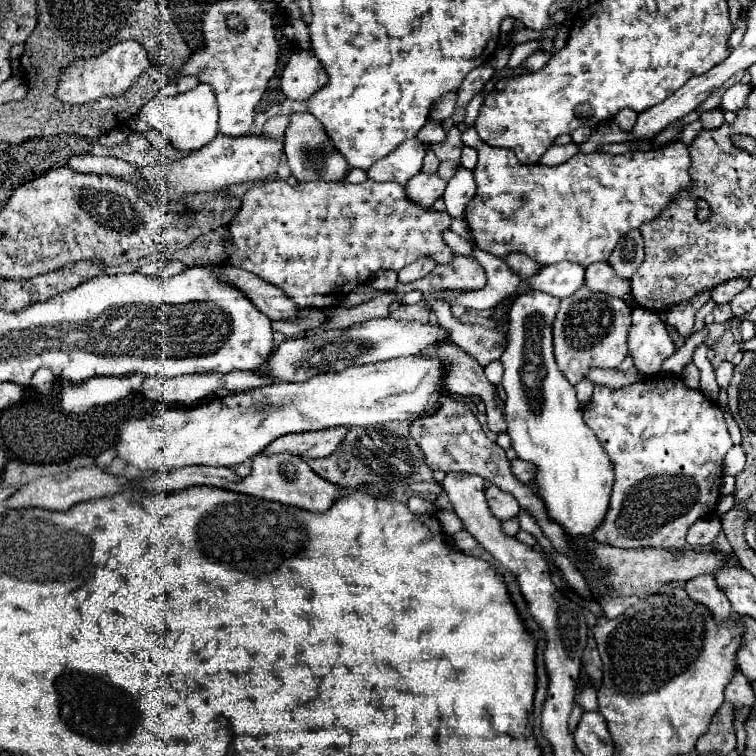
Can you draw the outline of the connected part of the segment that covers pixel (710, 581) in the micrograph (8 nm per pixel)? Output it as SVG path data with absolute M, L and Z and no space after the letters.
M695 576L685 582L685 590L689 598L705 604L713 612L715 620L727 620L735 616L731 602L723 594L723 590L717 586L715 576Z

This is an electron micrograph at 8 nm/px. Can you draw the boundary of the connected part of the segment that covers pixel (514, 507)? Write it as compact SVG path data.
M489 486L489 488L485 490L485 496L487 496L487 502L489 502L489 506L491 506L491 512L493 512L499 520L509 520L509 518L517 516L519 504L517 504L517 500L515 500L511 494L499 490L497 486Z

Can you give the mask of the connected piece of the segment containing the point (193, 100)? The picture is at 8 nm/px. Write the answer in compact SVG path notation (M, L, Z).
M199 84L197 88L193 88L191 92L185 94L177 94L171 98L163 98L159 100L157 110L151 110L149 114L151 126L157 130L163 130L171 144L177 150L199 150L205 144L209 144L215 136L217 136L217 100L215 100L215 92L211 86L207 84Z

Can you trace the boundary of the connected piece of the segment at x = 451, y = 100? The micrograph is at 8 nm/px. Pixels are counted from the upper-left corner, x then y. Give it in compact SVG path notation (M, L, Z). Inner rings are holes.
M449 92L449 94L441 96L441 98L433 104L429 118L435 120L435 122L443 122L443 120L451 118L451 114L455 112L455 102L457 102L457 92Z

